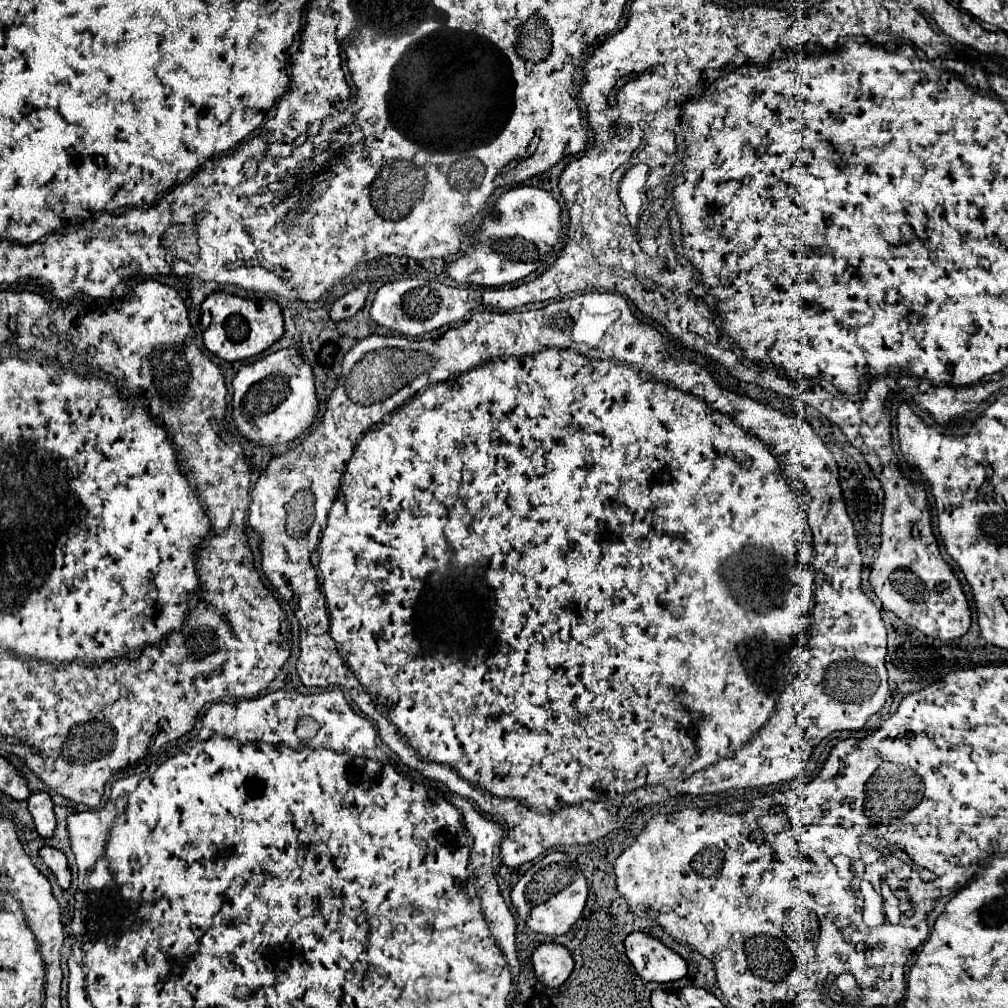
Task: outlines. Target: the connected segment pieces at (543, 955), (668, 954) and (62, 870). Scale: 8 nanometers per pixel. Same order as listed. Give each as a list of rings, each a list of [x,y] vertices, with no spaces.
[[[540,945],[532,955],[532,965],[536,979],[546,987],[560,987],[574,969],[572,955],[562,945]]]
[[[630,933],[624,947],[632,967],[646,983],[670,983],[686,975],[686,961],[652,935]]]
[[[42,847],[40,857],[48,865],[48,869],[56,875],[58,885],[62,889],[68,889],[70,887],[70,867],[68,867],[64,853],[60,849],[54,849],[54,847]]]

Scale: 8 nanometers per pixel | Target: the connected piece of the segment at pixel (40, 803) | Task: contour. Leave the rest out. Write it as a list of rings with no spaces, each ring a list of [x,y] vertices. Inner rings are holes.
[[[34,793],[28,797],[28,811],[34,817],[34,825],[40,837],[52,837],[56,829],[56,817],[52,799],[48,793]]]

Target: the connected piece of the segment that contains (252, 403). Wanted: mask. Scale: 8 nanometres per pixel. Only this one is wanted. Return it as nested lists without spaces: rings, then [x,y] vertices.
[[[282,349],[244,365],[236,373],[232,387],[232,421],[248,441],[262,447],[288,445],[310,427],[318,413],[314,373],[296,349]]]

